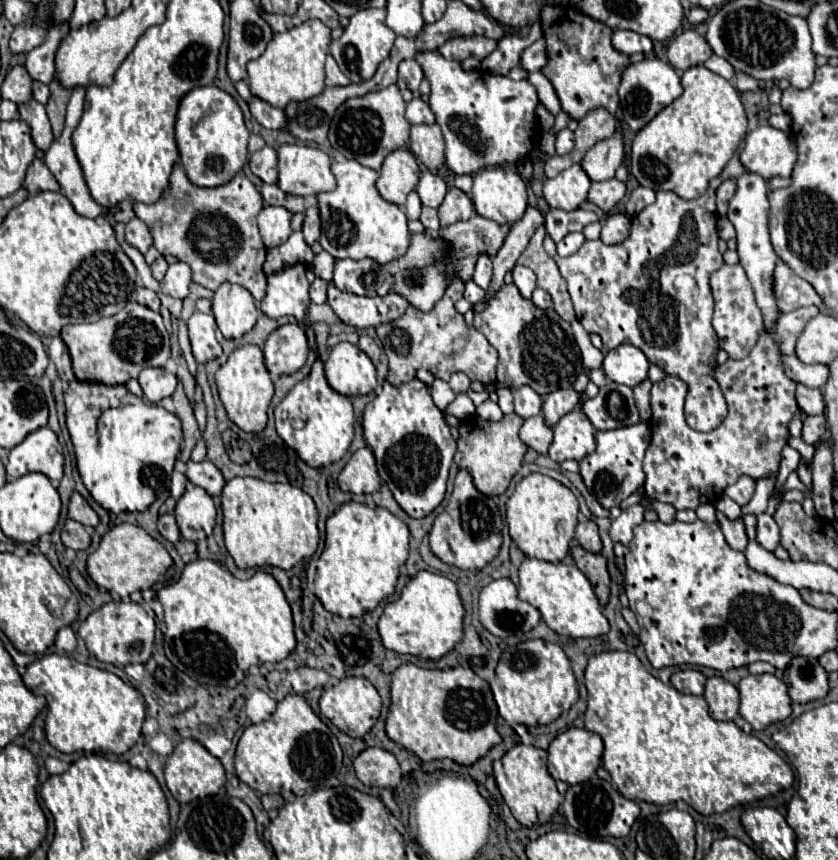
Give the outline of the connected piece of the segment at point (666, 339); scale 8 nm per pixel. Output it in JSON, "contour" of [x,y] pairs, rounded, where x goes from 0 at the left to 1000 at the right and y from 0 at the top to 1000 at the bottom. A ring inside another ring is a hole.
{"contour":[[[881,178],[833,231],[819,234],[807,224],[785,222],[783,234],[754,252],[752,273],[740,285],[721,285],[716,278],[697,280],[685,297],[668,299],[663,283],[654,273],[649,276],[649,290],[678,327],[687,369],[697,383],[718,392],[721,408],[745,399],[759,401],[776,422],[811,438],[821,448],[819,490],[831,501],[850,501],[869,480],[859,448],[850,438],[859,403],[850,383],[847,317],[864,308],[857,292],[854,220],[862,210],[878,208],[890,199]]]}

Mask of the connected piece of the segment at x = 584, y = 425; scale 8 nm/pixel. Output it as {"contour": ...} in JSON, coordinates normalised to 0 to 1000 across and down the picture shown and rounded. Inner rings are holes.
{"contour":[[[683,478],[661,494],[661,513],[654,527],[661,536],[692,536],[709,527],[709,522],[709,497],[695,478]]]}

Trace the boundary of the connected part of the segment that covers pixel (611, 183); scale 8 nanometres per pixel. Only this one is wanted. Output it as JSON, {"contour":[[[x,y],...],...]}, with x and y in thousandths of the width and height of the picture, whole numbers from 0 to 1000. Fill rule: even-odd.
{"contour":[[[737,208],[706,213],[702,229],[704,229],[704,236],[714,238],[721,248],[726,248],[747,229],[747,213],[742,213]]]}

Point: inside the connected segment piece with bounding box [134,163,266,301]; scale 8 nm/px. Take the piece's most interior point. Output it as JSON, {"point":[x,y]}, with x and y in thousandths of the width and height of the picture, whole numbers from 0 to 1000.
{"point":[255,267]}

